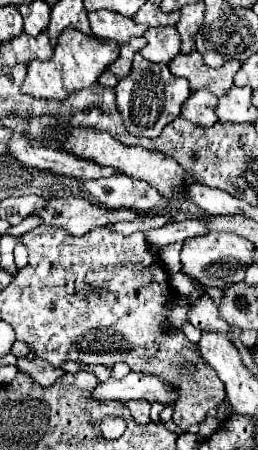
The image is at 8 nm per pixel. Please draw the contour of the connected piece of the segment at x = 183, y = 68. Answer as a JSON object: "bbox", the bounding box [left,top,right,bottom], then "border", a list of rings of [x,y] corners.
{"bbox":[169,50,239,96],"border":[[[193,50],[191,54],[179,54],[169,62],[169,70],[175,76],[187,78],[193,92],[207,88],[215,96],[223,96],[229,92],[229,88],[233,86],[233,74],[239,70],[239,66],[239,62],[231,60],[225,62],[221,68],[213,68],[205,64],[203,56],[197,50]]]}

